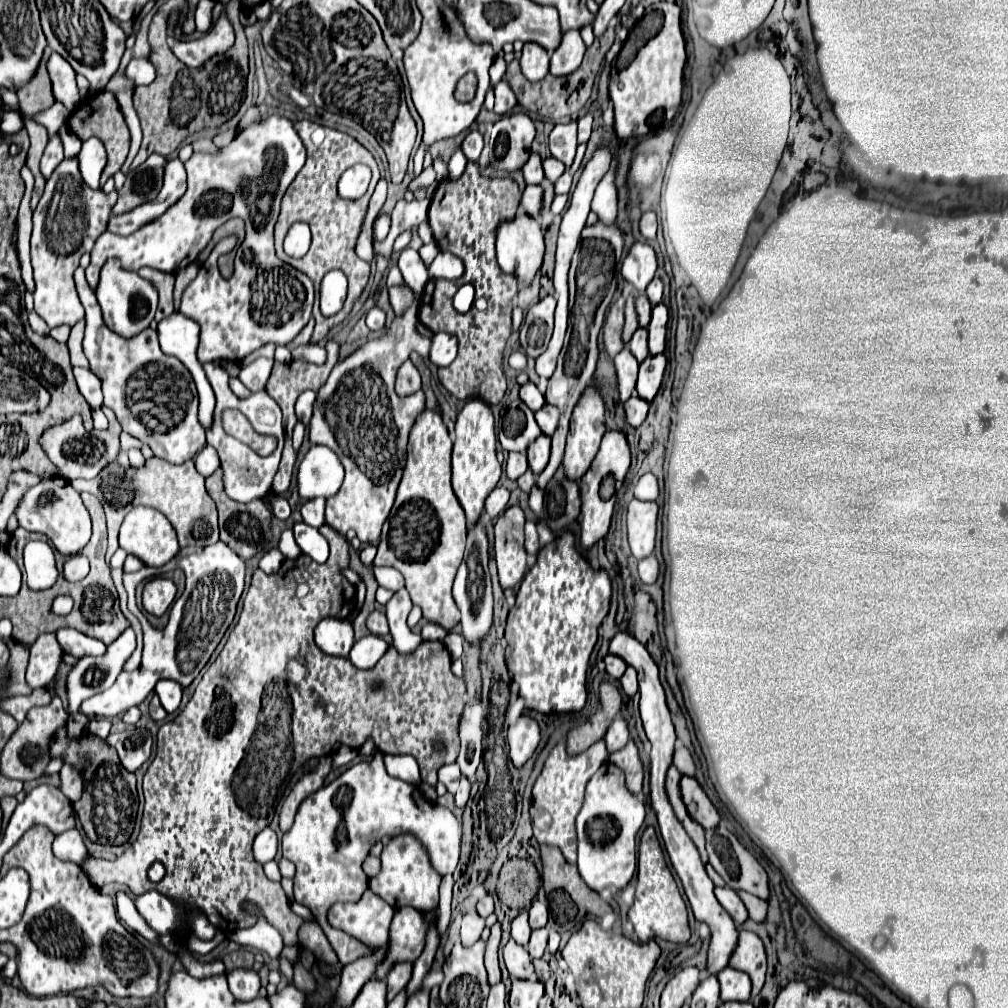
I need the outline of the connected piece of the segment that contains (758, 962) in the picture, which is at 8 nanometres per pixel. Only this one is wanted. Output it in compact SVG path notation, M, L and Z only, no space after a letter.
M739 931L737 947L733 949L733 955L729 959L729 965L733 969L745 971L753 981L751 997L757 997L763 983L765 983L765 969L767 969L767 957L761 939L751 931Z

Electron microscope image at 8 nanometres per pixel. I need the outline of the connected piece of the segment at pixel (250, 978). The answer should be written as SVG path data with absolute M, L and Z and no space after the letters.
M247 969L229 971L229 987L237 1001L253 1001L259 995L259 975Z

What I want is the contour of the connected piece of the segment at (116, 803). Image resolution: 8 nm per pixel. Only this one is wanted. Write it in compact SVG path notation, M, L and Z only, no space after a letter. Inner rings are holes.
M66 726L58 729L51 739L49 753L51 757L65 757L65 761L83 767L85 775L85 791L79 801L75 801L75 813L83 825L85 835L101 845L123 845L129 841L133 829L135 829L135 817L137 817L137 789L135 789L135 775L129 773L117 757L117 751L107 747L98 736L84 733L77 739L67 737ZM93 785L95 789L89 789Z

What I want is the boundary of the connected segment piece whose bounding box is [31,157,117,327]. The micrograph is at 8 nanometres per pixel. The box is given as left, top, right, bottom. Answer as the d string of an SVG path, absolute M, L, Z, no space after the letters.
M77 157L63 159L45 183L43 197L33 211L31 235L31 263L35 277L35 313L41 315L49 327L69 325L85 319L85 309L79 301L73 273L79 267L83 253L91 253L99 235L107 231L111 209L117 203L117 191L105 195L89 189L83 183Z

